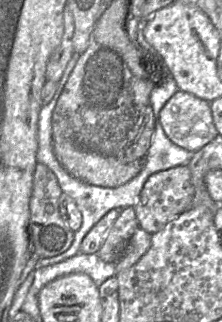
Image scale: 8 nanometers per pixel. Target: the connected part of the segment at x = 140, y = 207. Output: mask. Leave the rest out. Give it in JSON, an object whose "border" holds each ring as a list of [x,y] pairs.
{"border":[[[178,165],[152,174],[145,182],[134,207],[139,227],[151,235],[160,231],[167,222],[192,207],[193,197],[194,187],[188,165]]]}

